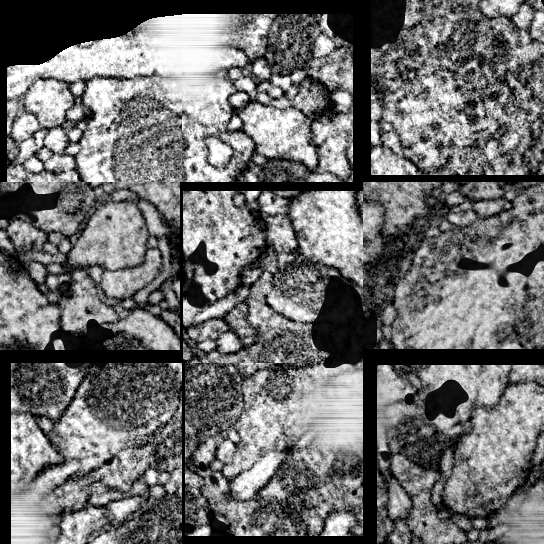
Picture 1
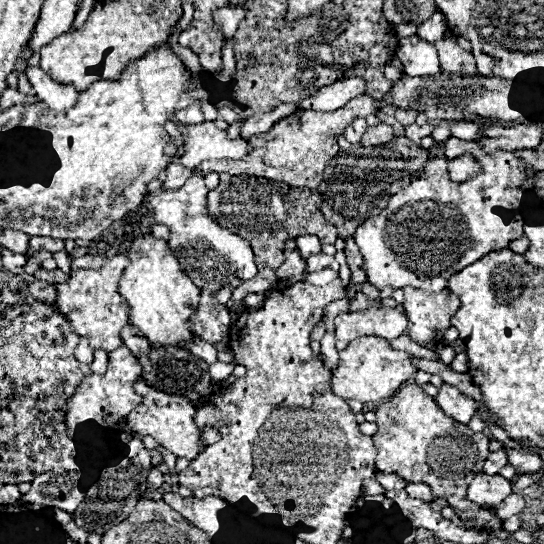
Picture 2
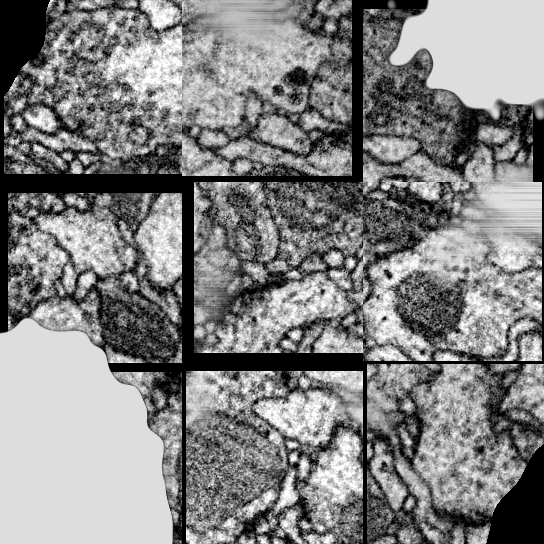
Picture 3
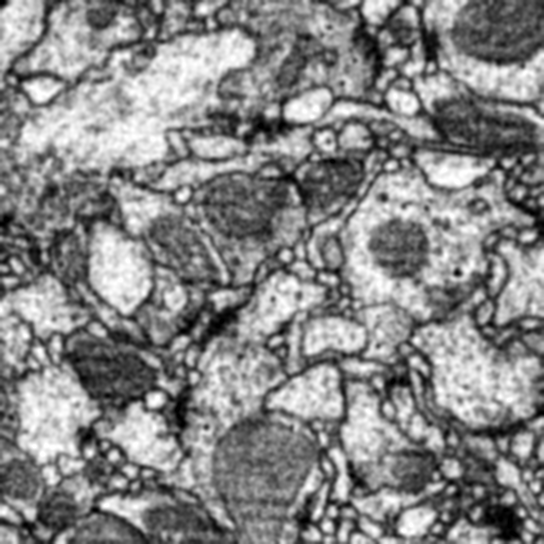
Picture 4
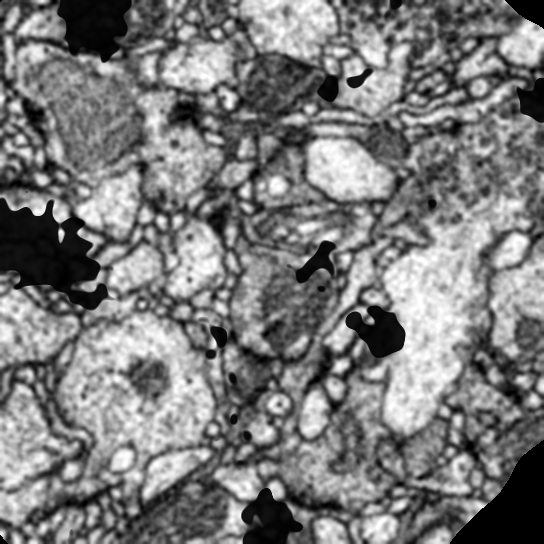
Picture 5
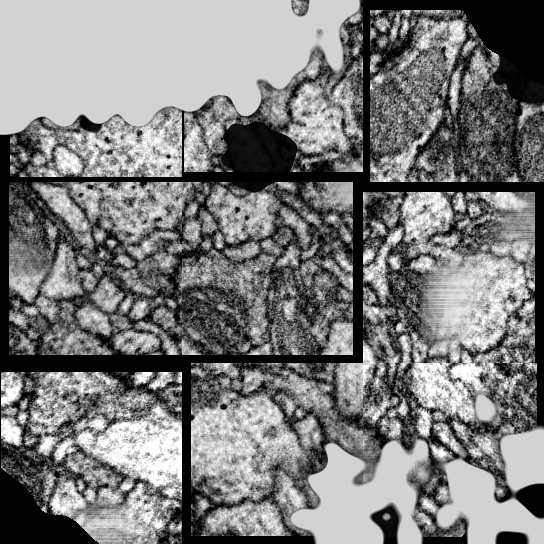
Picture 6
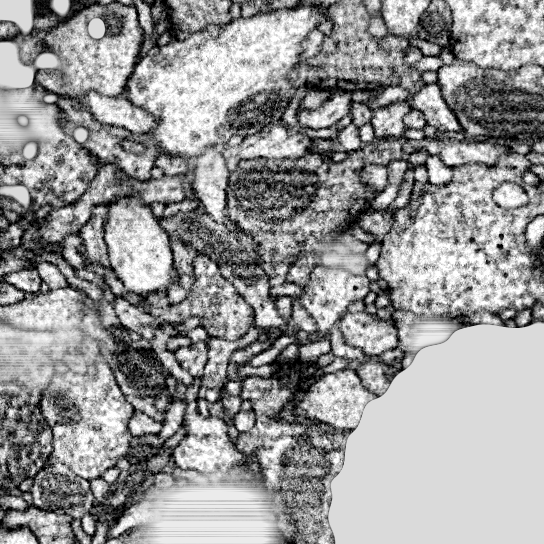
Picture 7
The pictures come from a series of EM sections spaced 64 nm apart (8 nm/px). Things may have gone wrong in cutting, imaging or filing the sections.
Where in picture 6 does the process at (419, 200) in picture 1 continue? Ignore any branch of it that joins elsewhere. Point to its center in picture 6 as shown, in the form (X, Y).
(428, 380)

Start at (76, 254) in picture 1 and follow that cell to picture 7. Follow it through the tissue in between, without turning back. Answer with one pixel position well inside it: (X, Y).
(339, 399)

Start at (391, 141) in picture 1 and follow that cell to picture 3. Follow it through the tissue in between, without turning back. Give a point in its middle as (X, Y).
(69, 278)

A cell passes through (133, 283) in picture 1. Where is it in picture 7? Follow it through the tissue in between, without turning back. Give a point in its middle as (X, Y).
(372, 335)

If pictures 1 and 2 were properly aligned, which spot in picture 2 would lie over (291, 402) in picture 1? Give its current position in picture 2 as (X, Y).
(280, 148)

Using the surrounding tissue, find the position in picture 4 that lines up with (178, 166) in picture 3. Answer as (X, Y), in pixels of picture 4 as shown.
(111, 222)

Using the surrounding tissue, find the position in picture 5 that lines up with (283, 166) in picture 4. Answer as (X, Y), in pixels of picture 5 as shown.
(292, 356)

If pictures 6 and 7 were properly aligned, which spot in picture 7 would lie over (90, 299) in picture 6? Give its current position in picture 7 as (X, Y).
(398, 109)

